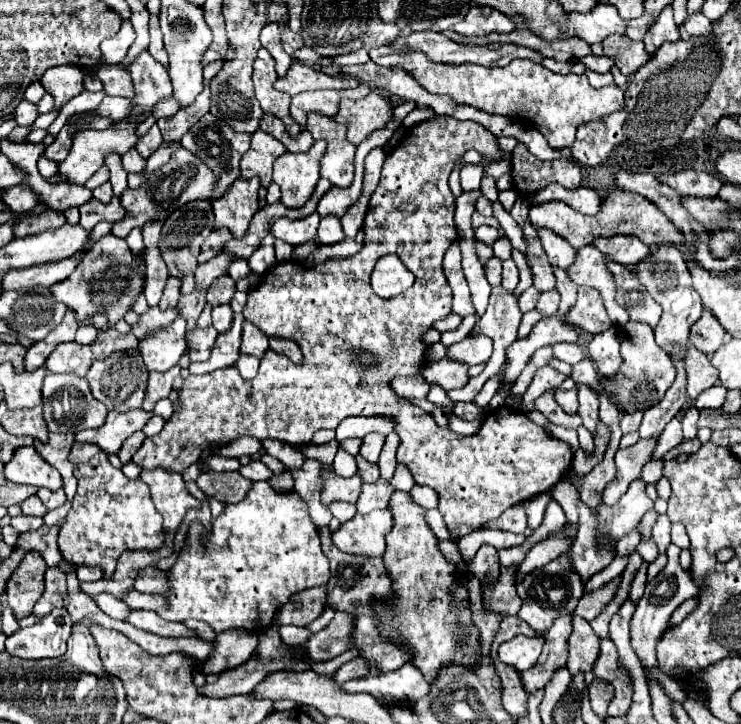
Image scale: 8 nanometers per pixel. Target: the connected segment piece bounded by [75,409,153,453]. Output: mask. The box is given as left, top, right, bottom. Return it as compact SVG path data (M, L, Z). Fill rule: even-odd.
M129 409L127 413L109 411L105 425L93 431L81 431L75 435L77 443L95 443L105 453L119 453L123 441L131 437L135 431L141 431L145 423L153 417L153 413L147 413L143 409Z

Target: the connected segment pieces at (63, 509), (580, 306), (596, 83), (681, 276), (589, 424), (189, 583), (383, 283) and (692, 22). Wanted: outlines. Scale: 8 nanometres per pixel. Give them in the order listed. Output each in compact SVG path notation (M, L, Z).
M66 501L64 505L59 508L56 508L52 511L49 511L44 517L44 524L51 527L56 525L60 520L65 519L69 510L71 509L71 502Z
M579 287L579 301L565 315L565 321L571 323L573 327L579 327L579 329L593 333L593 335L601 333L613 325L607 319L607 311L603 307L603 301L589 287Z
M585 71L585 75L589 77L589 83L593 87L605 87L605 85L611 85L613 83L613 75L611 73L595 73L595 71Z
M661 245L657 249L651 249L647 259L639 261L631 269L631 273L647 289L647 293L663 307L661 321L653 329L657 345L661 345L669 355L673 355L677 359L683 359L685 345L687 345L687 339L689 339L689 329L701 317L701 311L703 311L701 297L693 289L693 281L691 281L691 275L687 271L687 263L685 263L683 251L677 249L675 245Z
M575 385L575 389L577 389L577 401L579 401L577 415L583 419L583 425L595 435L595 427L599 419L597 391L591 391L591 387L587 385Z
M255 481L245 499L235 505L225 505L225 511L217 519L213 519L211 529L205 529L201 523L193 523L189 527L185 547L181 549L175 565L167 571L167 595L149 595L131 589L123 593L121 601L131 609L155 611L167 621L205 621L215 633L229 629L261 633L273 625L279 609L289 601L293 593L325 585L329 579L329 563L321 551L319 531L307 511L307 503L299 497L299 493L279 493L267 481Z
M385 255L373 269L371 285L379 297L387 299L407 291L413 285L413 273L397 255Z
M697 13L693 17L687 17L685 33L689 37L711 37L713 35L713 25L711 25L711 21L705 15Z

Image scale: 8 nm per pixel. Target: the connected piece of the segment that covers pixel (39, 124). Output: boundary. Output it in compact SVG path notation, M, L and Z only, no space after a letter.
M54 107L52 111L50 111L49 113L38 116L37 119L34 121L34 123L32 124L33 130L47 129L56 119L59 112L60 112L60 109Z

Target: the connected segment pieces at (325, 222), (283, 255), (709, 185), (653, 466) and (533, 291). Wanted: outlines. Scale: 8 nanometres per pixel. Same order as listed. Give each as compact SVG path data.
M333 215L323 217L320 221L317 237L322 245L333 245L343 239L343 230L339 219Z
M282 242L277 243L275 246L275 257L277 263L286 262L291 260L293 247L288 243Z
M693 169L675 175L659 175L659 181L687 197L717 197L723 185L715 175L703 171L697 173Z
M659 459L659 461L651 461L651 463L647 463L647 467L643 467L639 479L641 479L645 485L657 483L657 481L661 479L661 471L663 471L663 461L661 461L661 459Z
M531 286L527 289L523 295L521 295L521 299L519 299L519 308L523 313L527 313L527 311L531 311L534 309L538 303L541 292L539 292L534 286Z

